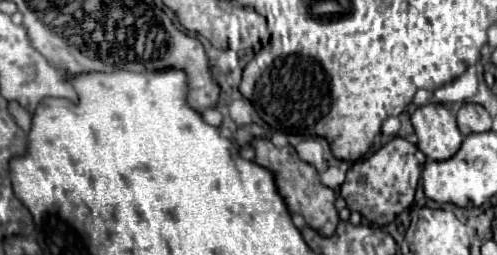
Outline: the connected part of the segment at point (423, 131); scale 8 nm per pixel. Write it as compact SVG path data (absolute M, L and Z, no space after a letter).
M425 104L411 116L419 150L431 160L449 160L461 148L455 116L443 104Z

